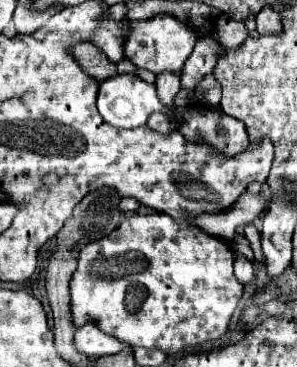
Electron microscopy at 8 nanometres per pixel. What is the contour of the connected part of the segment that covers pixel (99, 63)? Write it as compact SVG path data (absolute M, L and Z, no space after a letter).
M80 43L80 45L76 45L76 47L72 49L72 53L74 53L76 61L80 63L80 67L86 69L86 73L94 75L98 81L106 81L106 79L114 77L114 73L118 73L118 71L116 71L116 65L110 63L110 61L106 59L106 55L104 55L102 51L98 51L98 49L96 49L94 45L90 45L90 43Z

